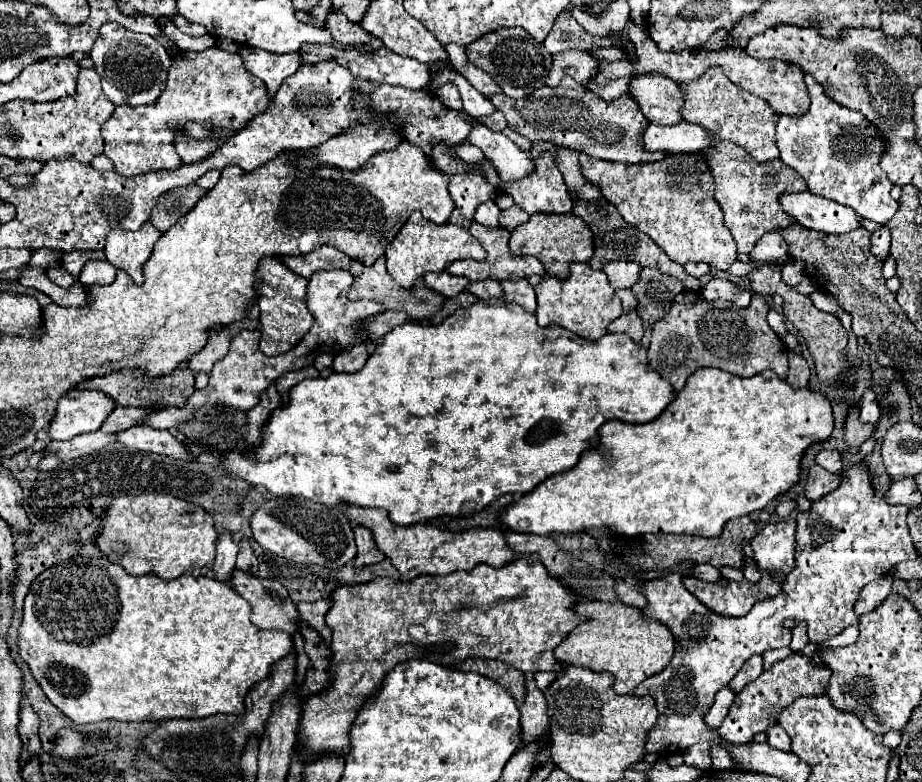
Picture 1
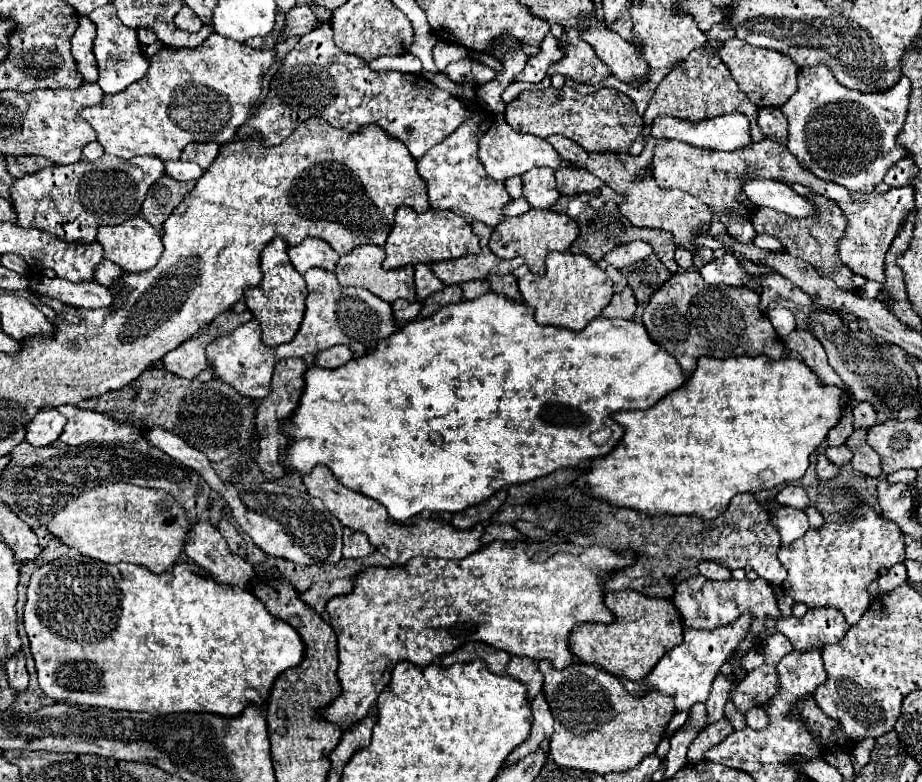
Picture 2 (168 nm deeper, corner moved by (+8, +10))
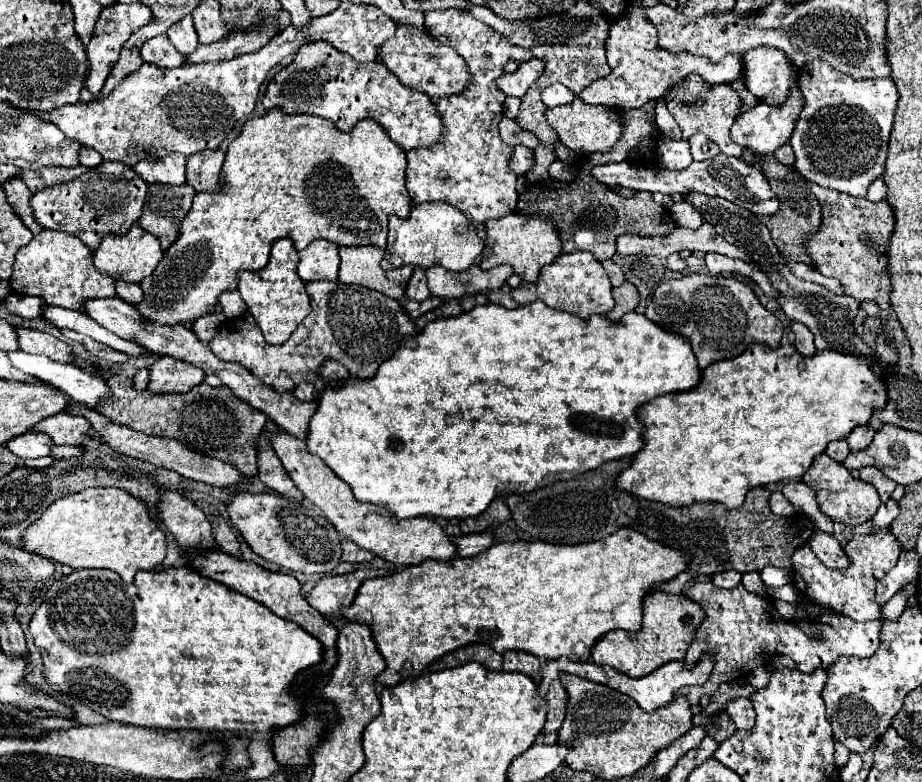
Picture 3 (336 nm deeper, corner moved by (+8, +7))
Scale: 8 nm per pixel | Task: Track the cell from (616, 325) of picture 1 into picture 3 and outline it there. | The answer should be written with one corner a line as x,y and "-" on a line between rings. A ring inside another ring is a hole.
623,283
621,287
613,289
613,299
615,299
615,307
607,313
607,317
611,321
619,321
621,315
629,313
629,311
635,311
635,307
639,305
639,293
637,293
637,287
633,283

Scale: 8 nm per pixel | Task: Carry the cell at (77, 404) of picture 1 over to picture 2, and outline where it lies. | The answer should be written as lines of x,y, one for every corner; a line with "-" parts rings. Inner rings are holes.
45,408
27,424
27,442
33,446
47,446
57,440
67,424
65,416
57,408

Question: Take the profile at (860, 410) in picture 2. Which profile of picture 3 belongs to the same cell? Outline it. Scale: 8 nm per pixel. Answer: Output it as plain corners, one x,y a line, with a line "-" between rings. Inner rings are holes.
871,425
855,427
855,429
851,431
851,435
847,437
849,449
851,449
853,453
857,453
857,451
863,451
863,449
867,449
867,447
869,447
869,443
871,443
871,439
873,439
873,435
875,435
875,429
873,429

